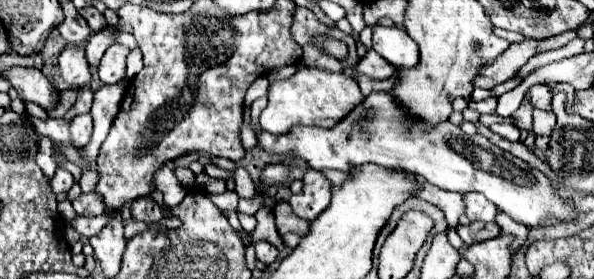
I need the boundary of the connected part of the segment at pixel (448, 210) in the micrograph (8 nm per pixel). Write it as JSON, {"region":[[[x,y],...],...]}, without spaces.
{"region":[[[424,179],[420,183],[420,191],[418,191],[418,197],[424,199],[424,201],[430,201],[432,205],[440,207],[446,215],[446,221],[448,221],[448,229],[450,227],[456,227],[458,225],[458,217],[464,213],[464,201],[462,201],[462,195],[458,193],[450,193],[450,191],[444,191],[444,189],[436,189],[434,185],[428,185]]]}

